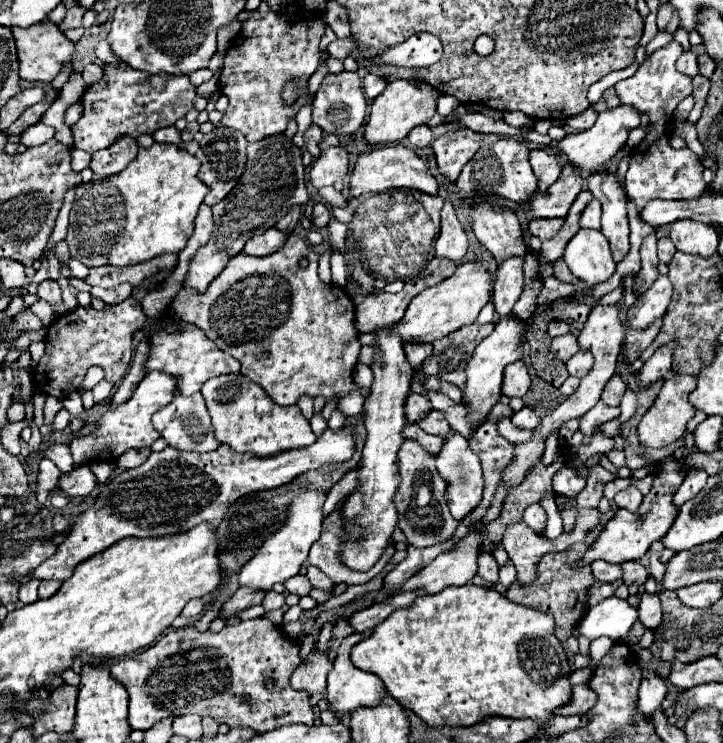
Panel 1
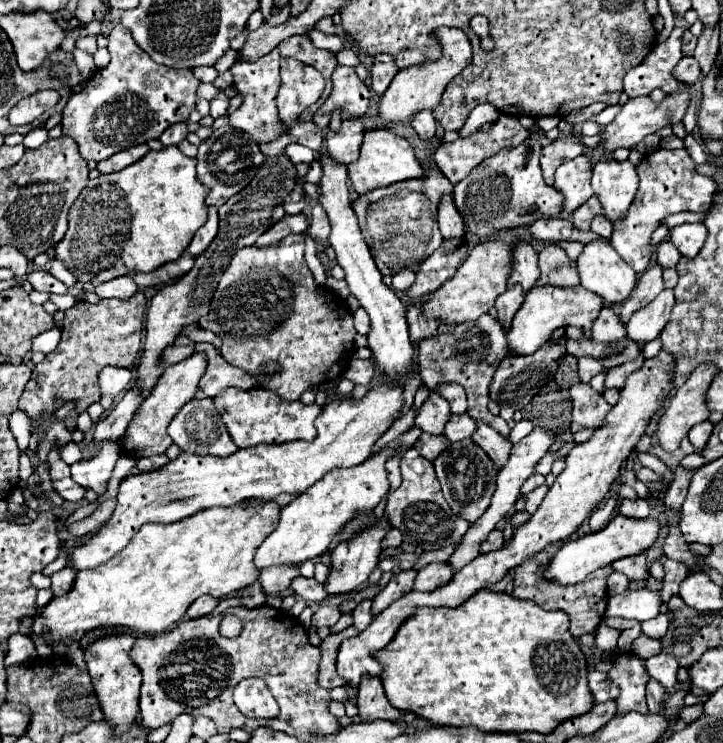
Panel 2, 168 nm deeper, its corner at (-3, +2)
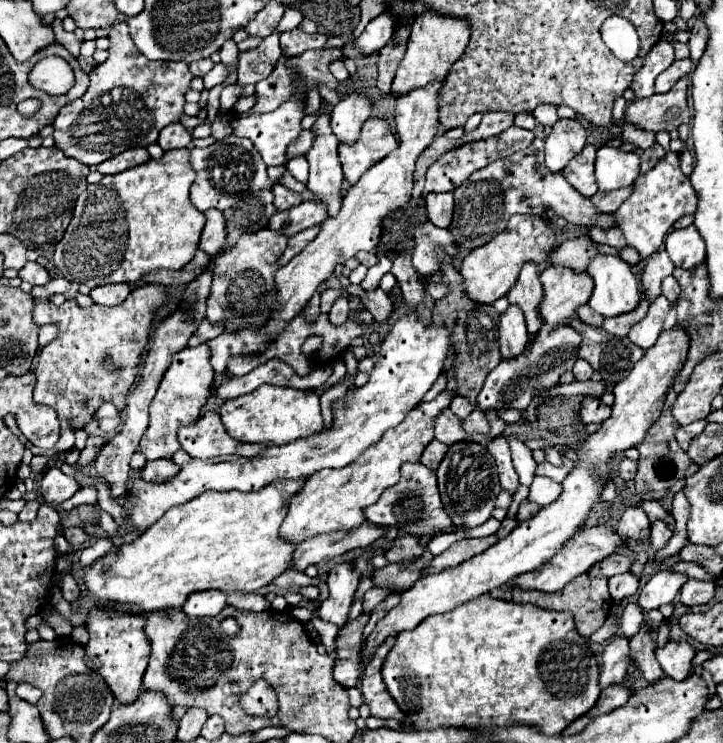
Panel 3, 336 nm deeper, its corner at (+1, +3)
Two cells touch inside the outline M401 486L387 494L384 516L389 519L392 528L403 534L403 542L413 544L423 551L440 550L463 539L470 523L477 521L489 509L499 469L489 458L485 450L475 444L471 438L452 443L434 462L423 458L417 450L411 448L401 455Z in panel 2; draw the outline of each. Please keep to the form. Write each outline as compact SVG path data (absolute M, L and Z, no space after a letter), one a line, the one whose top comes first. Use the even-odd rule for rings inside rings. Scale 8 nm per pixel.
M471 438L452 443L434 462L434 470L439 479L443 497L454 515L466 518L473 523L489 509L499 469L489 458L485 450L475 444Z
M414 448L407 450L405 454L401 455L400 463L403 482L401 482L401 486L387 494L387 506L385 506L384 516L389 519L389 524L392 528L397 528L397 530L401 531L403 542L413 544L413 546L421 548L423 551L432 551L444 549L446 546L463 539L470 522L467 522L466 518L460 518L453 514L449 504L445 501L445 497L443 497L440 482L434 470L434 464L427 458L420 456Z

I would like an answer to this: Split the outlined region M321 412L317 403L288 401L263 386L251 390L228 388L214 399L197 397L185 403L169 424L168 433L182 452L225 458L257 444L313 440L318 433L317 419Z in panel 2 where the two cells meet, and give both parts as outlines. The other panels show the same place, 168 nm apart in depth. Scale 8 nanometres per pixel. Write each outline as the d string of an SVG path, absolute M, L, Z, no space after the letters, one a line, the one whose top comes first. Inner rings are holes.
M263 386L251 390L228 388L212 399L212 402L215 403L215 408L220 413L230 437L240 449L257 446L257 444L313 440L318 433L317 419L322 412L317 403L288 401L281 398L277 392L267 390Z
M197 397L185 403L177 416L168 426L169 436L182 452L190 452L197 455L210 455L225 458L234 454L237 450L236 442L229 435L220 413L215 408L215 403L207 397Z

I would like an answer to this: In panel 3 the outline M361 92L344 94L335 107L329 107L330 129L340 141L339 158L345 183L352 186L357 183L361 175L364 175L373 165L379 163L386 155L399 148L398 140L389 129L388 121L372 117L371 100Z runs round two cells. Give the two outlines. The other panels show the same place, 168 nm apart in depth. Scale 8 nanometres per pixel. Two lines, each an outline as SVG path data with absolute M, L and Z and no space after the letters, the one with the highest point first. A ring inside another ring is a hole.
M361 92L344 94L335 107L329 107L330 129L340 144L353 145L359 138L362 125L372 117L371 100Z
M369 117L353 145L339 145L339 158L347 185L357 183L368 169L399 148L398 140L389 126L388 121Z

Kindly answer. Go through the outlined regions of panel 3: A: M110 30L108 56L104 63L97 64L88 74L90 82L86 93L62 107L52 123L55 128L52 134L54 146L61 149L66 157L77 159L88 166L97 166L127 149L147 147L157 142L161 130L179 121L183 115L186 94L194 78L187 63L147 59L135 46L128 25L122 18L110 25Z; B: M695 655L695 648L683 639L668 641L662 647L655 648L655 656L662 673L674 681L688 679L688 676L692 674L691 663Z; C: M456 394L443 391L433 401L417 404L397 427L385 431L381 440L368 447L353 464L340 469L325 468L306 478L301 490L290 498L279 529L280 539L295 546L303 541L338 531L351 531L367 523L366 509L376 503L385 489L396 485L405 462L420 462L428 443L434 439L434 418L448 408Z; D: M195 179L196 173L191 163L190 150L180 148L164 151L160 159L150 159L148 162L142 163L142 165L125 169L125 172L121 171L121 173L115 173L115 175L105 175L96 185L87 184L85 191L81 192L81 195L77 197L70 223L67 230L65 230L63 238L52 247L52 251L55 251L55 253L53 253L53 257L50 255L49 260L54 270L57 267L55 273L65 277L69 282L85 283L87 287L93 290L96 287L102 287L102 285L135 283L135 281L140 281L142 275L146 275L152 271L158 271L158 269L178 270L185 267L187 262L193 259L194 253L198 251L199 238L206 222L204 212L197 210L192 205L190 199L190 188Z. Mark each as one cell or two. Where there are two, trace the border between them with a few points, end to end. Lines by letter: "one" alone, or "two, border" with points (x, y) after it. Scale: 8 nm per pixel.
A: one
B: one
C: one
D: one

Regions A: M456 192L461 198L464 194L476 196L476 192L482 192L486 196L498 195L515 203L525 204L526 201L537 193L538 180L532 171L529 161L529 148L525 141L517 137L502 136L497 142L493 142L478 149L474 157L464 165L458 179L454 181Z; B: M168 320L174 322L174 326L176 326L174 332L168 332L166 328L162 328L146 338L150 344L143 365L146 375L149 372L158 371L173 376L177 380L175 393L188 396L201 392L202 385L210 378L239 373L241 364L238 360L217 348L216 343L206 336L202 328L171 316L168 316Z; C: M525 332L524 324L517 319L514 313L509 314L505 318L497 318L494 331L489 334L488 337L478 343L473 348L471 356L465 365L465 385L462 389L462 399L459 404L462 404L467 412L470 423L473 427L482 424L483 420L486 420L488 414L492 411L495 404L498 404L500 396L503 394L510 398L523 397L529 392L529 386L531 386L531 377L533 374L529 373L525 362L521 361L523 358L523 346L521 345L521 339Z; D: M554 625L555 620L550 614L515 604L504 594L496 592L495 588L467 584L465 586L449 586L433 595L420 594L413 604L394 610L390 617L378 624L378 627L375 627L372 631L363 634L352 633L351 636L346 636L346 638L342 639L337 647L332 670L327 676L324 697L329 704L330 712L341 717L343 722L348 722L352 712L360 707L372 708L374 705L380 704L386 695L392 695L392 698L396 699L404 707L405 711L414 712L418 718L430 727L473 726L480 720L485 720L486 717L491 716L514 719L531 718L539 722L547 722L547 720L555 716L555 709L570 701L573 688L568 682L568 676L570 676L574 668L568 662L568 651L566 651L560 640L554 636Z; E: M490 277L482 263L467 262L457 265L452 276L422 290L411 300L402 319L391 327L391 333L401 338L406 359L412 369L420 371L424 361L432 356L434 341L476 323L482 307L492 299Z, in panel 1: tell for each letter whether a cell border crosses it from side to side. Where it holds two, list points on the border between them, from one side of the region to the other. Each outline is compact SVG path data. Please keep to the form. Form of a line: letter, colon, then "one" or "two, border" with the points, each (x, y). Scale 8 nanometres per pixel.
A: one
B: one
C: two, border (520, 361), (513, 361), (503, 370), (500, 387), (502, 394)
D: two, border (371, 633), (350, 649), (349, 660), (359, 669), (373, 673), (383, 683), (387, 694)
E: two, border (403, 343), (418, 343), (432, 343)

